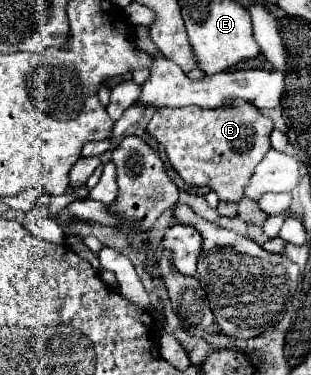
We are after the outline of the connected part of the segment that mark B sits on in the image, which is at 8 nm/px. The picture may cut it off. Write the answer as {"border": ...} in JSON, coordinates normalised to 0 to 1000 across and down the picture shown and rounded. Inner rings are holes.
{"border":[[[746,261],[727,283],[701,288],[514,288],[469,336],[469,352],[521,384],[592,485],[662,496],[720,539],[772,539],[785,528],[785,496],[810,475],[830,432],[868,400],[875,347],[875,320],[772,261]]]}

